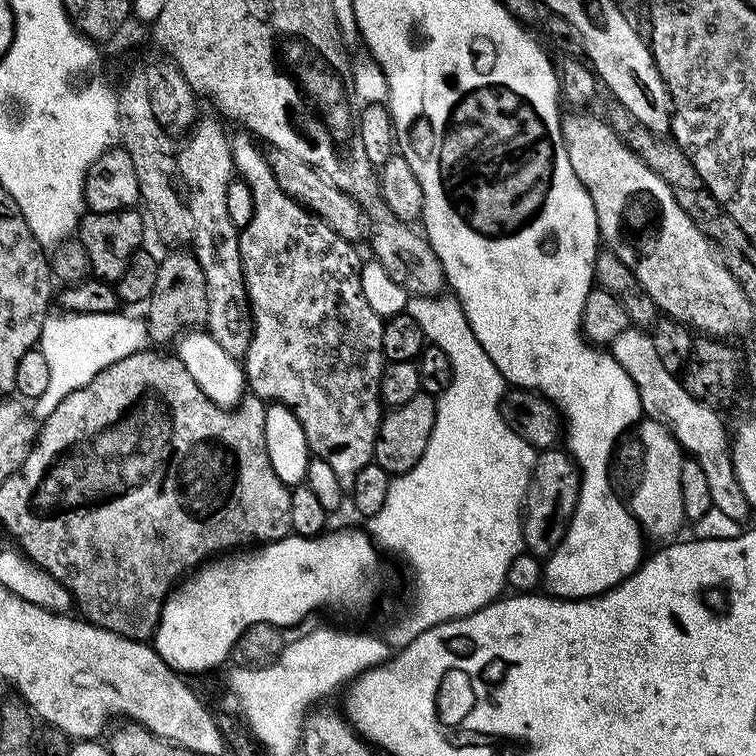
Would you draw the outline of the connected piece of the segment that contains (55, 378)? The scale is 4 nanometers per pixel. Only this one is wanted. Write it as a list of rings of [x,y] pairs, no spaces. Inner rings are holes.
[[[65,311],[64,316],[49,315],[42,326],[40,352],[46,354],[46,362],[50,366],[50,382],[46,391],[34,402],[35,415],[43,418],[49,416],[66,398],[66,394],[74,394],[86,382],[90,382],[106,366],[118,362],[135,352],[145,351],[149,343],[148,326],[143,319],[135,320],[132,316],[120,316],[116,312],[106,314],[77,314]]]

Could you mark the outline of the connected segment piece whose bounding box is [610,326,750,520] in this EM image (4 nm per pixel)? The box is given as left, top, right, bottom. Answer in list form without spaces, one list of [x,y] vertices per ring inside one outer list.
[[[629,326],[622,330],[610,343],[612,357],[630,374],[634,386],[638,390],[640,407],[643,415],[649,420],[656,420],[667,426],[669,432],[676,437],[681,448],[691,459],[699,462],[706,473],[706,482],[710,485],[710,498],[713,509],[718,510],[728,520],[744,520],[750,511],[748,499],[738,486],[738,478],[734,474],[732,453],[730,451],[730,432],[720,421],[715,407],[703,404],[684,389],[677,373],[666,370],[654,348],[651,335],[643,327]]]

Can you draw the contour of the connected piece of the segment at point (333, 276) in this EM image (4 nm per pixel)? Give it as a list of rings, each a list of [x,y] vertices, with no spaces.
[[[236,131],[240,132],[232,132],[229,142],[233,166],[250,186],[254,198],[254,214],[250,222],[239,229],[245,297],[250,305],[252,326],[252,337],[242,357],[246,388],[260,400],[286,405],[296,415],[306,434],[309,453],[333,468],[338,486],[348,494],[362,466],[373,463],[374,442],[382,415],[380,379],[386,363],[382,350],[384,320],[370,310],[362,294],[362,259],[356,253],[357,245],[344,240],[315,212],[309,212],[303,204],[290,198],[290,194],[278,186],[267,155],[260,153],[261,145],[247,131]]]

